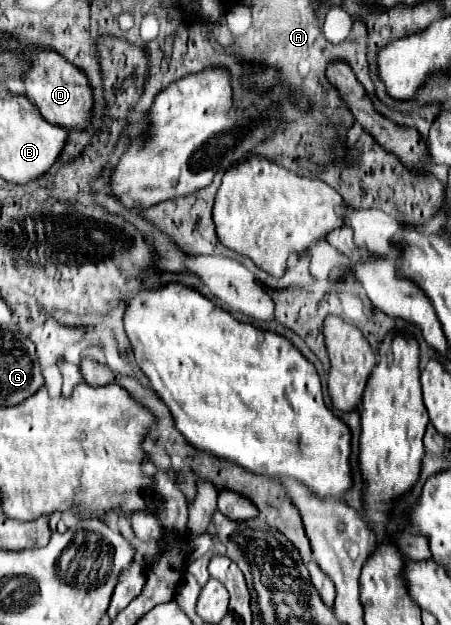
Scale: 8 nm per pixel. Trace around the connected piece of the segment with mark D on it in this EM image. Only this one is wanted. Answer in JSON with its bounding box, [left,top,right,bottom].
[25,52,93,132]

